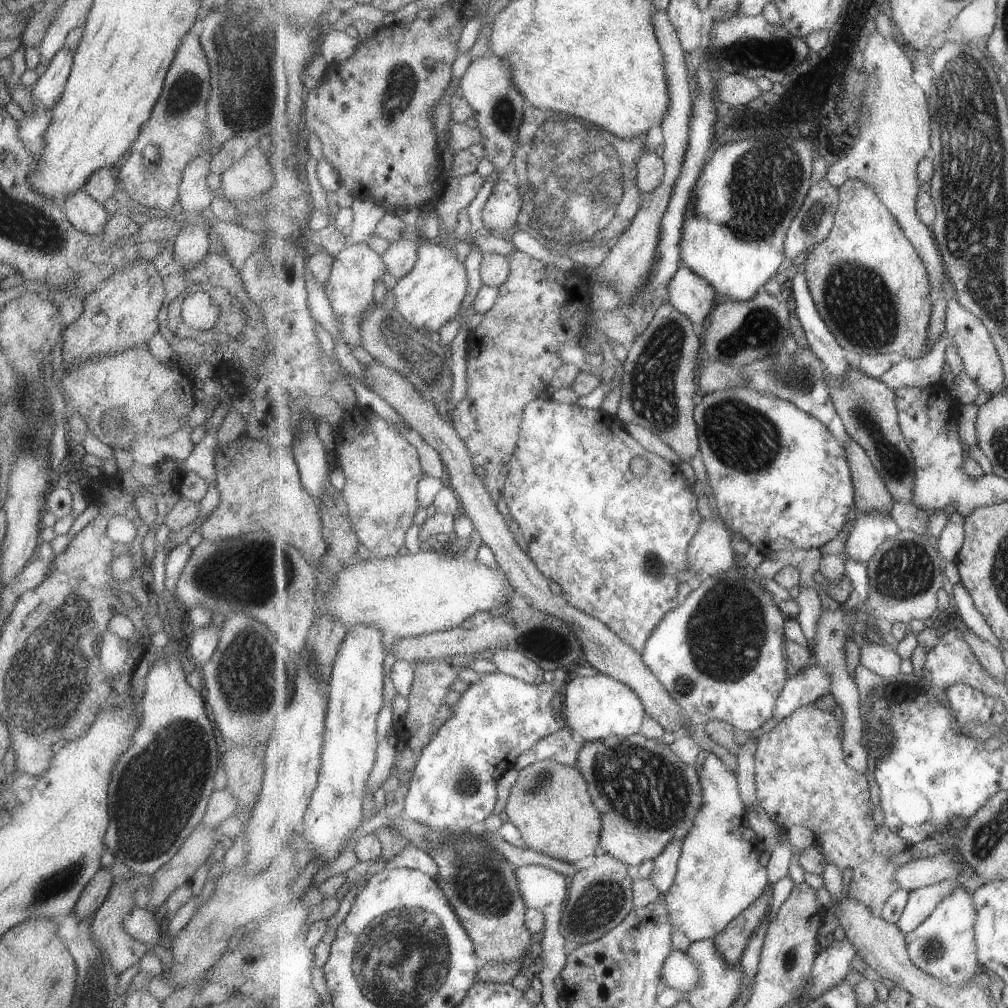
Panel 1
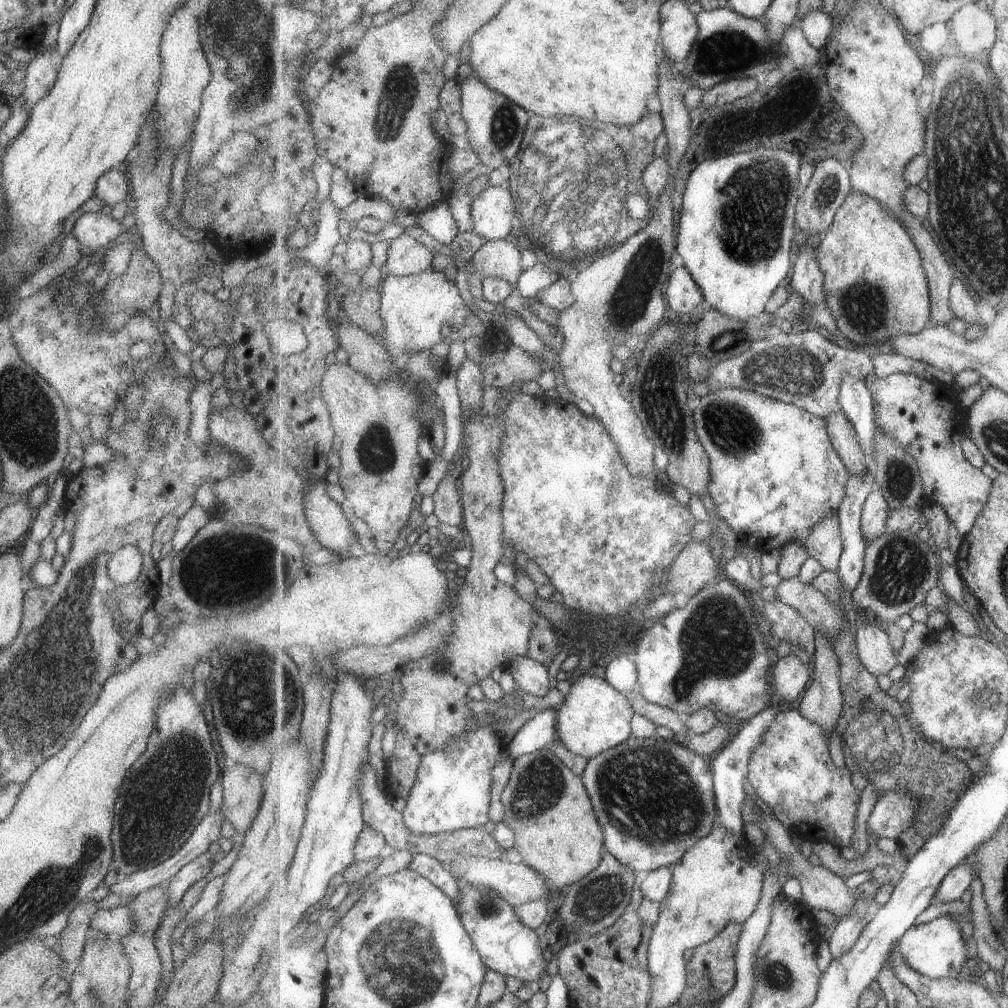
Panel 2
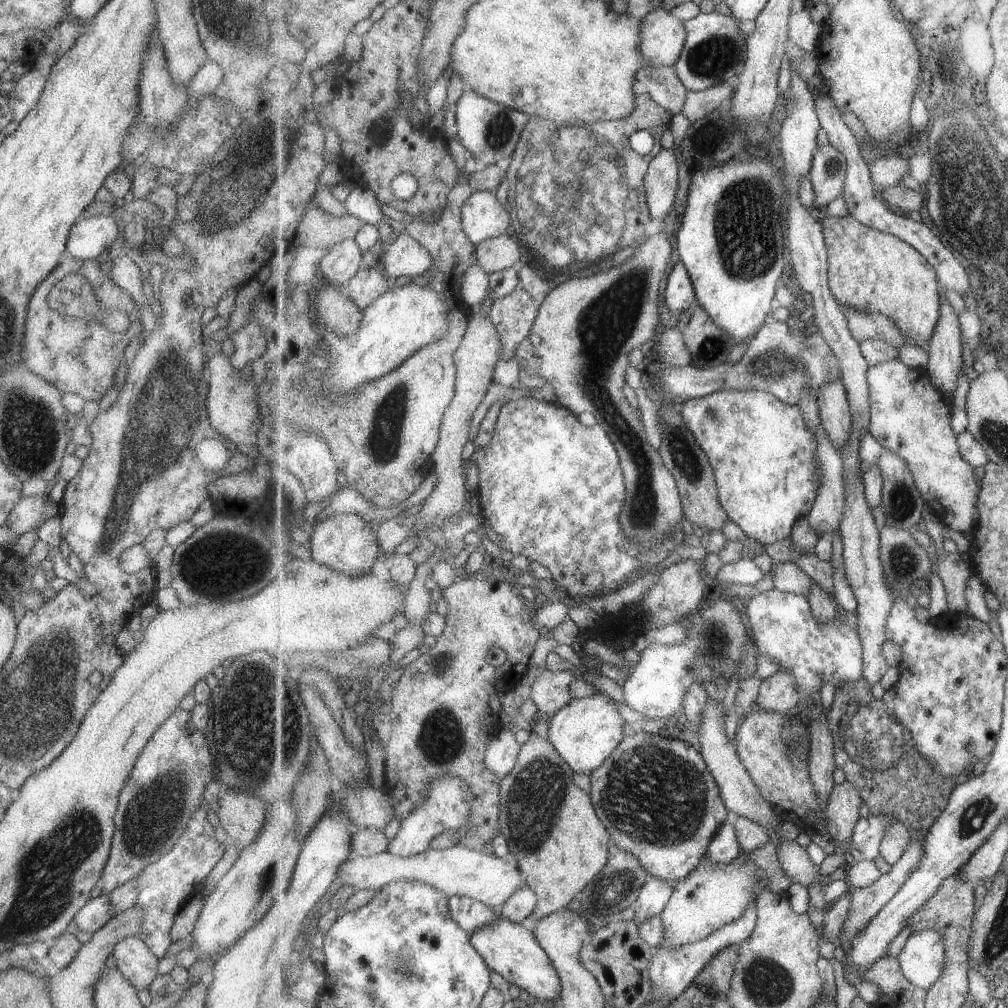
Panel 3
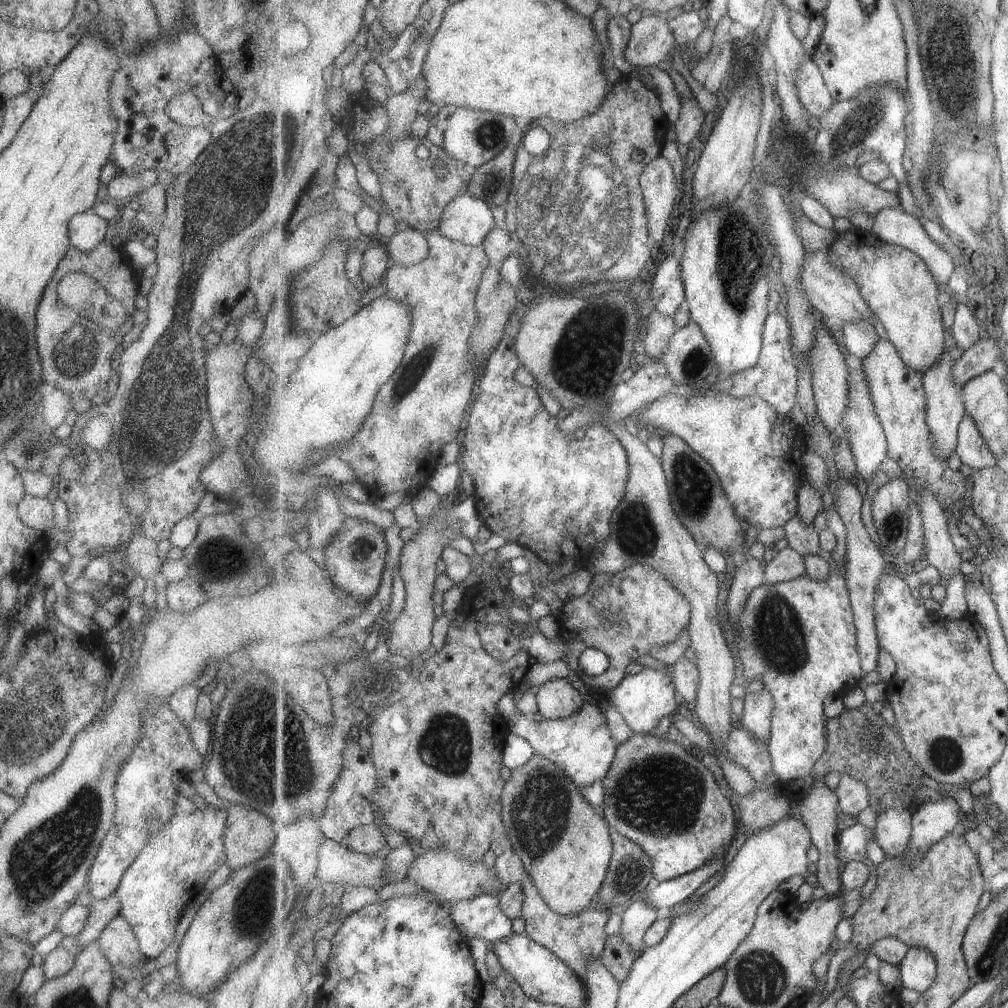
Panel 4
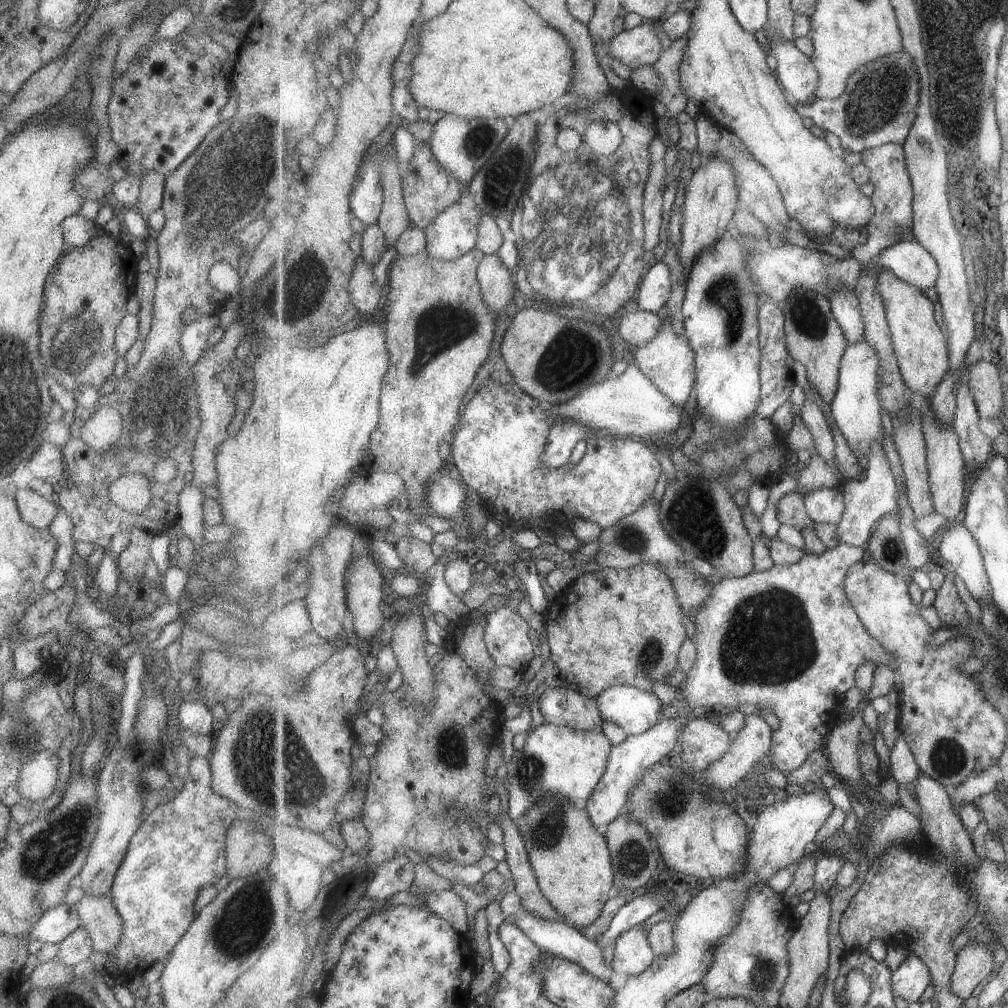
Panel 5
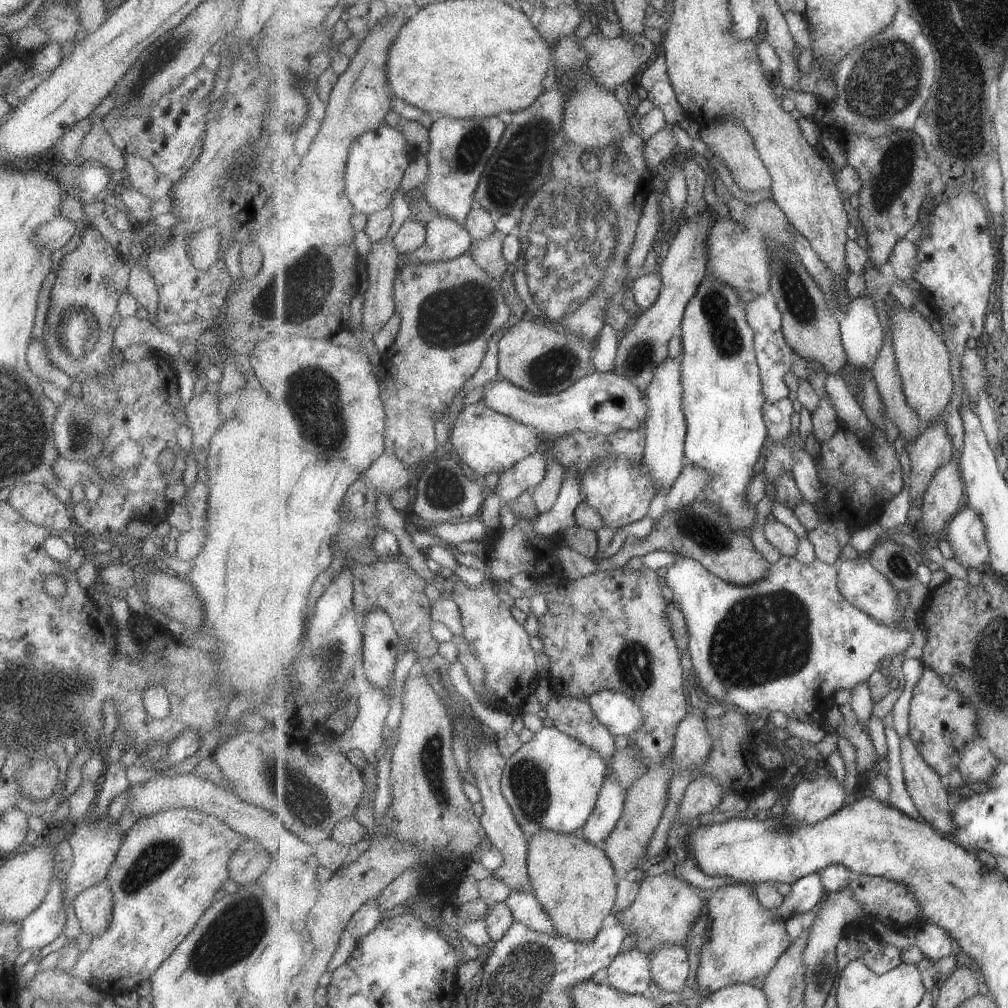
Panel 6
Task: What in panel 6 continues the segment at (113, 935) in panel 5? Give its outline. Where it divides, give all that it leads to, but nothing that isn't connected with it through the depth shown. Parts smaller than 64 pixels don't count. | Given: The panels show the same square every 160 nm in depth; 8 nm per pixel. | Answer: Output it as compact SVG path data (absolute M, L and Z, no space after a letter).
M105 883L93 884L79 892L73 900L73 912L81 933L97 936L112 920L112 895Z

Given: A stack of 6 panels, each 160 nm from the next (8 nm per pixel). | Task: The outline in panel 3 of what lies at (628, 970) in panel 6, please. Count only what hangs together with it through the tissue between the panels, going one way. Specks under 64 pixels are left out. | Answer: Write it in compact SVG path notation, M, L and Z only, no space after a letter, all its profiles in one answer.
M649 876L639 898L632 904L635 912L633 920L640 925L648 918L660 915L665 910L673 891L673 882Z

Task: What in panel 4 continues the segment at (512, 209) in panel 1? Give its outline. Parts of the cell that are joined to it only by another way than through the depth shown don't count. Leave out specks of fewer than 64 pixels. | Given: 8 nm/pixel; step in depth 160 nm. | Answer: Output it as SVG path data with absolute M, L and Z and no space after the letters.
M467 192L449 203L439 230L454 241L483 245L497 224L491 207L487 201Z

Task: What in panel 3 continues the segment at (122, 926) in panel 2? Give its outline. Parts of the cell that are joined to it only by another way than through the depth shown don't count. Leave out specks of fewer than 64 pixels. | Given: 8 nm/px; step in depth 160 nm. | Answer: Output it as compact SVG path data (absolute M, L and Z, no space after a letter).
M101 893L98 897L89 899L73 918L79 930L94 933L99 930L113 915L109 893Z

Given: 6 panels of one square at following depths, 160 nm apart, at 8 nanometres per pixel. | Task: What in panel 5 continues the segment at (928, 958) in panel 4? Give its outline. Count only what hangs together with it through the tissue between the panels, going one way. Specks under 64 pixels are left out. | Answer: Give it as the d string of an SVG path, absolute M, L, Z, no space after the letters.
M915 953L909 955L897 970L892 971L895 996L902 996L908 1002L921 1000L931 983L932 972L929 965Z

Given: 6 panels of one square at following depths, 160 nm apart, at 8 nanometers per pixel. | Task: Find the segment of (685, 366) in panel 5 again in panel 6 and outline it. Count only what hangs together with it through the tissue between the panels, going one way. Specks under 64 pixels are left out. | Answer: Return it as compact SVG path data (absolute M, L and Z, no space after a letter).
M667 358L659 364L655 378L646 392L649 402L647 414L646 451L642 463L649 468L651 476L659 492L670 492L677 478L681 476L687 463L685 444L688 434L688 424L683 414L683 384L681 384L681 359Z

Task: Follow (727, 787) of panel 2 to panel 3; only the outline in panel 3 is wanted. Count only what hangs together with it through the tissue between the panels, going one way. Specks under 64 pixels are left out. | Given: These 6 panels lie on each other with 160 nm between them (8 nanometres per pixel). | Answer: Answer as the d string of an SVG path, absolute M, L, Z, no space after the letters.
M731 811L731 816L723 823L712 840L707 855L714 863L727 864L733 862L742 853L742 846L736 833L736 822L739 817L738 814Z

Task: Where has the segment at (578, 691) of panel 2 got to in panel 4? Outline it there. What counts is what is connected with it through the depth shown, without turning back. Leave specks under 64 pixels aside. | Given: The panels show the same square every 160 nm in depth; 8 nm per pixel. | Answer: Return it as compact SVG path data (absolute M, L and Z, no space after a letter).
M587 702L573 715L558 719L545 718L540 722L533 721L529 715L517 712L511 718L512 732L525 737L533 745L535 753L545 755L558 764L579 788L583 788L595 781L601 781L610 771L620 745L607 726L607 718L602 707L599 702L594 704Z

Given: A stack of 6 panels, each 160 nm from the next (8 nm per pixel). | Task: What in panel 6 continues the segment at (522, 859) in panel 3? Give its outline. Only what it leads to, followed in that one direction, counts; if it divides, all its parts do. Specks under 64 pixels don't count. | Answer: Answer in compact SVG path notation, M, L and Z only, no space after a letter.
M555 830L539 832L529 845L527 870L534 894L545 911L551 916L557 934L575 942L593 942L606 927L606 919L613 914L617 904L618 884L615 878L614 862L606 854L604 847L591 844L580 831L563 834Z

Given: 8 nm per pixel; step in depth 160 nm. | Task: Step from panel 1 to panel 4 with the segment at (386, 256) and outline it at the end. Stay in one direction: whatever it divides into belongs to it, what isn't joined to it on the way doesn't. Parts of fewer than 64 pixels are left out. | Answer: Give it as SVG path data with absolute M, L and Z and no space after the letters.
M411 226L395 232L384 242L393 264L415 265L423 262L430 253L430 242L427 237Z

